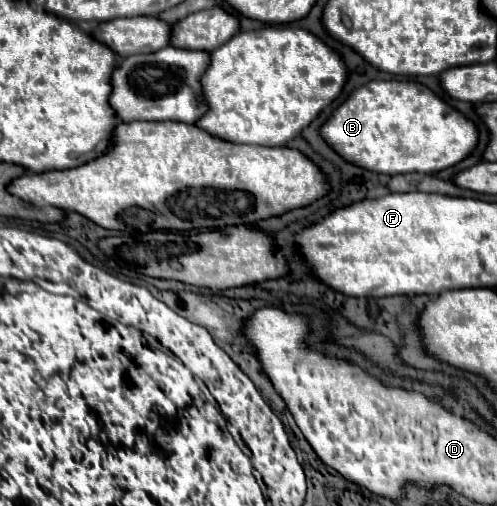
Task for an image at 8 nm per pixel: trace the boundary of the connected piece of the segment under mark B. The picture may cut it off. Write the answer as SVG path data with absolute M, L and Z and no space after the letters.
M373 80L365 86L359 86L351 96L333 110L331 118L321 126L321 138L347 162L353 166L377 172L377 174L433 174L455 166L463 158L471 154L477 146L479 134L471 120L467 120L461 112L443 102L437 94L433 94L427 86L417 82L397 82L397 80Z

